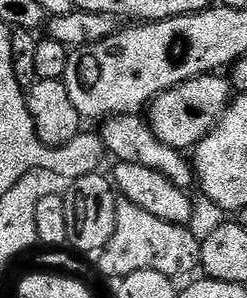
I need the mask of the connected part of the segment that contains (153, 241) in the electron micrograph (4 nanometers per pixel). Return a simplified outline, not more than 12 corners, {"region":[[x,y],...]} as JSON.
{"region":[[119,199],[97,257],[111,282],[198,272],[202,240]]}

